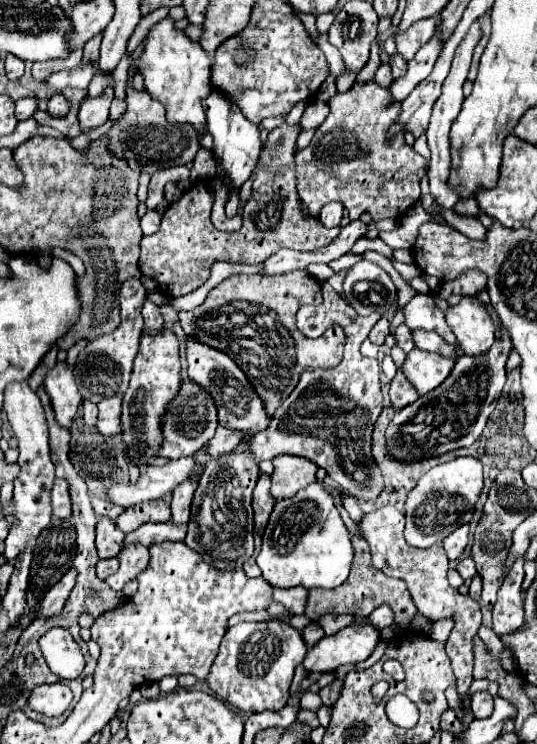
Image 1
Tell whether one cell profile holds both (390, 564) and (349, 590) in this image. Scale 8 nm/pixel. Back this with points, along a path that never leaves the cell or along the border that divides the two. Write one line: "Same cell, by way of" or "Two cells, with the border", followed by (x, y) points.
Two cells, with the border (362, 537), (370, 546), (372, 565), (390, 577), (402, 579), (406, 583), (409, 594), (412, 596), (419, 612)

